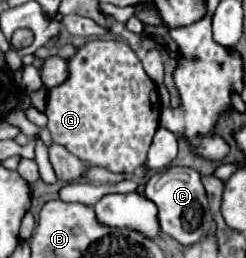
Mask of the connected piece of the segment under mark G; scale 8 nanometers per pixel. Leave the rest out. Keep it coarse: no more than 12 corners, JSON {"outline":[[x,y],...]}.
{"outline":[[88,40],[48,90],[52,142],[134,172],[160,96],[122,40]]}

